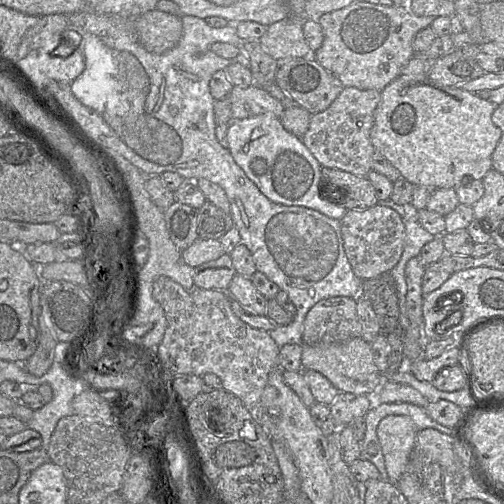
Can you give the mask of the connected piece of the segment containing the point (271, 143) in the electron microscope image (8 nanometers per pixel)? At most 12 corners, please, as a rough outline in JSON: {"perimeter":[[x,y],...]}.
{"perimeter":[[279,118],[228,123],[235,163],[272,202],[341,220],[322,166]]}

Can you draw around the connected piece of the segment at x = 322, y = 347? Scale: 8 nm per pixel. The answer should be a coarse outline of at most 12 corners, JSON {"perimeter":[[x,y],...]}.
{"perimeter":[[371,343],[303,345],[303,369],[339,392],[373,396],[384,381]]}

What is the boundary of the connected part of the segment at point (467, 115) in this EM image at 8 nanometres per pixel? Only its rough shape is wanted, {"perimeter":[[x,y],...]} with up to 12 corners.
{"perimeter":[[428,76],[381,91],[371,142],[414,186],[492,169],[497,106]]}

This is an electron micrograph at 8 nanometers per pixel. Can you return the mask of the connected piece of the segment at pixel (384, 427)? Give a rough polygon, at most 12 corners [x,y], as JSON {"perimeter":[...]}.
{"perimeter":[[409,416],[377,426],[388,480],[397,483],[418,428]]}

